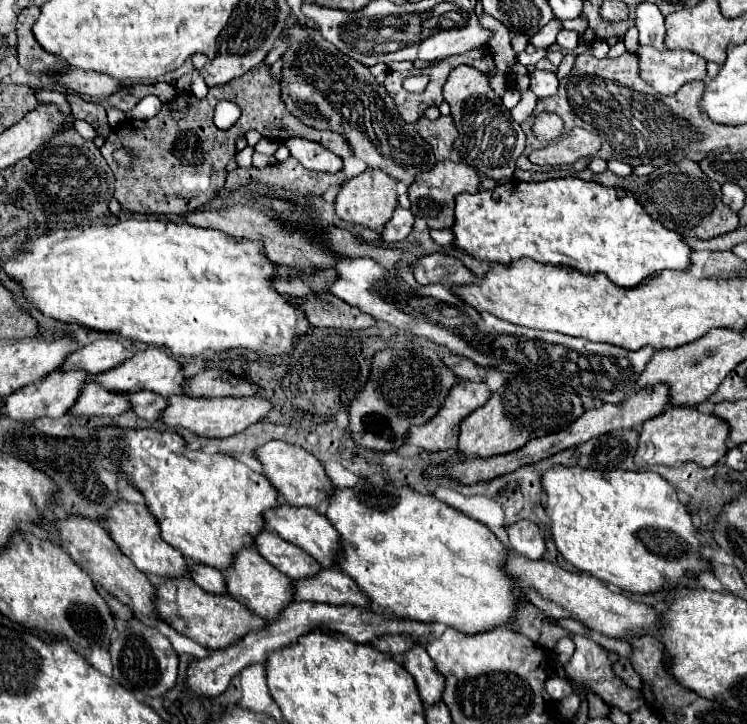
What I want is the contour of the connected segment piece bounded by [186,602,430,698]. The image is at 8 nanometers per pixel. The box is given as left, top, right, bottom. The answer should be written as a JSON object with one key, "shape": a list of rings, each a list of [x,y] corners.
{"shape":[[[292,602],[276,622],[268,624],[266,628],[258,630],[258,632],[248,632],[248,638],[244,638],[244,642],[240,642],[240,646],[230,646],[228,650],[212,650],[208,658],[204,660],[194,660],[188,668],[188,688],[204,698],[212,698],[212,696],[220,696],[230,680],[248,664],[252,662],[266,662],[268,654],[274,650],[282,650],[290,644],[296,644],[304,634],[314,630],[330,630],[330,632],[338,632],[344,638],[350,638],[358,644],[368,644],[370,638],[380,636],[380,634],[400,634],[400,632],[408,632],[416,638],[428,638],[430,636],[430,628],[422,622],[410,622],[410,620],[396,620],[396,618],[384,618],[382,614],[376,614],[372,610],[364,610],[364,608],[356,608],[356,606],[332,606],[332,604],[316,604],[316,602]]]}

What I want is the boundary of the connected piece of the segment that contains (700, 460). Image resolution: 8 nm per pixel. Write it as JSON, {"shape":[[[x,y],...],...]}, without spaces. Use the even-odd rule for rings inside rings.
{"shape":[[[668,408],[666,412],[646,420],[638,436],[638,448],[634,464],[638,468],[646,464],[676,466],[684,462],[696,462],[702,468],[714,466],[728,450],[728,424],[712,414],[704,414],[696,408]]]}

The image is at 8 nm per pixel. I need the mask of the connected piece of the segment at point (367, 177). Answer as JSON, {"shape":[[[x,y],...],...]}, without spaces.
{"shape":[[[368,168],[366,172],[358,174],[356,178],[352,178],[352,180],[342,184],[340,192],[336,194],[334,206],[336,206],[336,214],[342,220],[346,220],[350,224],[366,226],[370,230],[382,230],[384,224],[392,218],[394,208],[398,206],[398,200],[396,200],[396,180],[392,176],[388,176],[388,174],[384,174],[382,170]]]}

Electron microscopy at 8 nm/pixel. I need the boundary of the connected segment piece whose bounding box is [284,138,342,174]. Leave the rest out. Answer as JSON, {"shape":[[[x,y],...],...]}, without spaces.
{"shape":[[[292,138],[284,142],[290,150],[290,154],[308,170],[318,170],[318,172],[338,172],[342,170],[342,158],[332,154],[328,148],[320,146],[318,142],[304,140],[304,138]]]}

